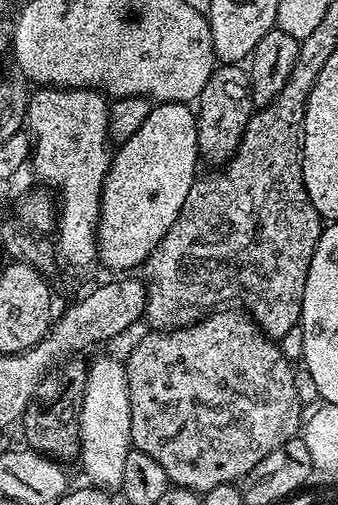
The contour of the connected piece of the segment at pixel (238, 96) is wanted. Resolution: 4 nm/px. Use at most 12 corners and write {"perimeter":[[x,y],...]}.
{"perimeter":[[218,64],[195,102],[197,151],[224,163],[253,118],[240,64]]}

